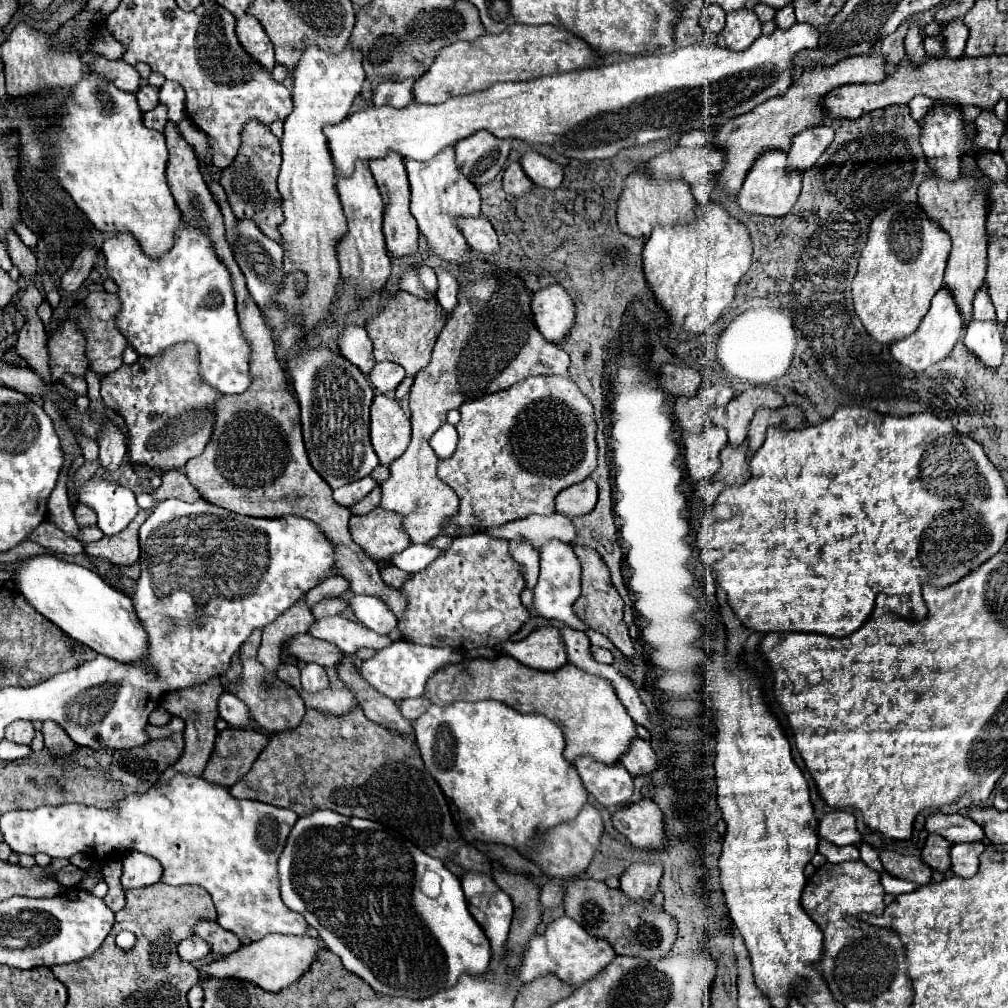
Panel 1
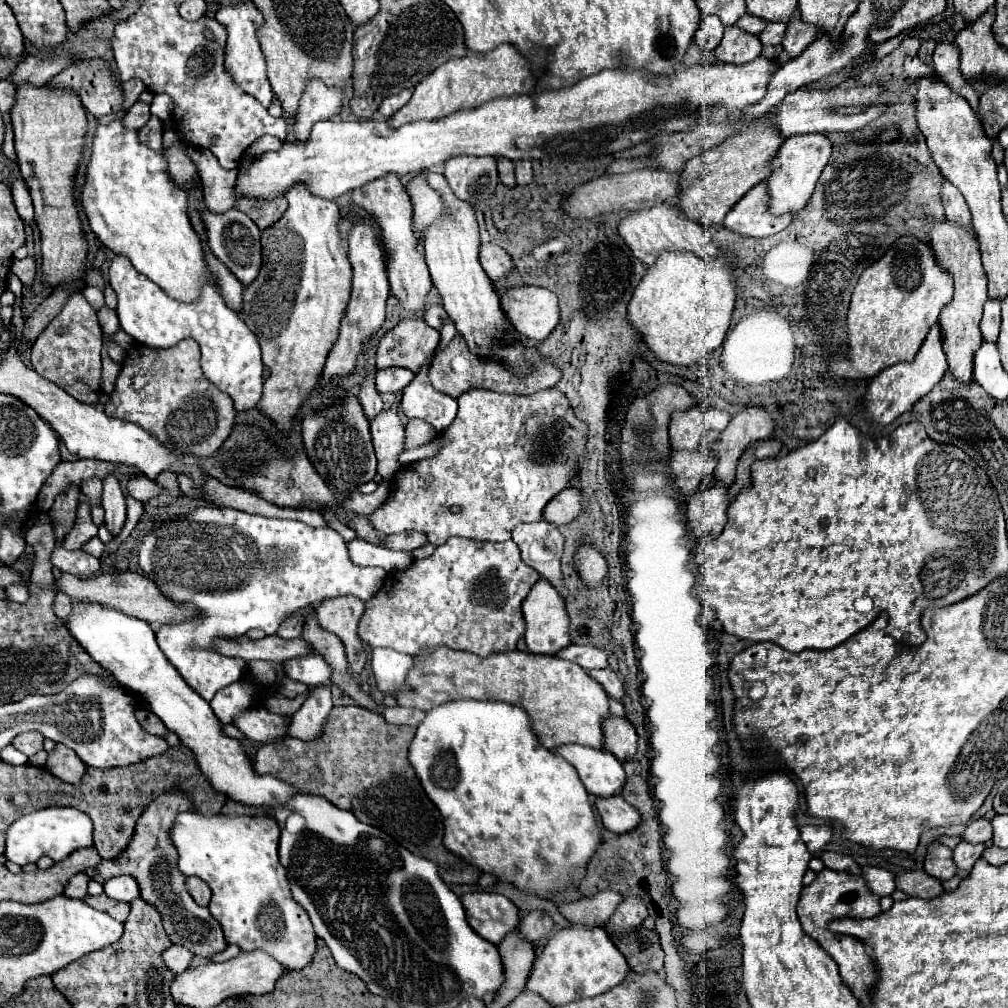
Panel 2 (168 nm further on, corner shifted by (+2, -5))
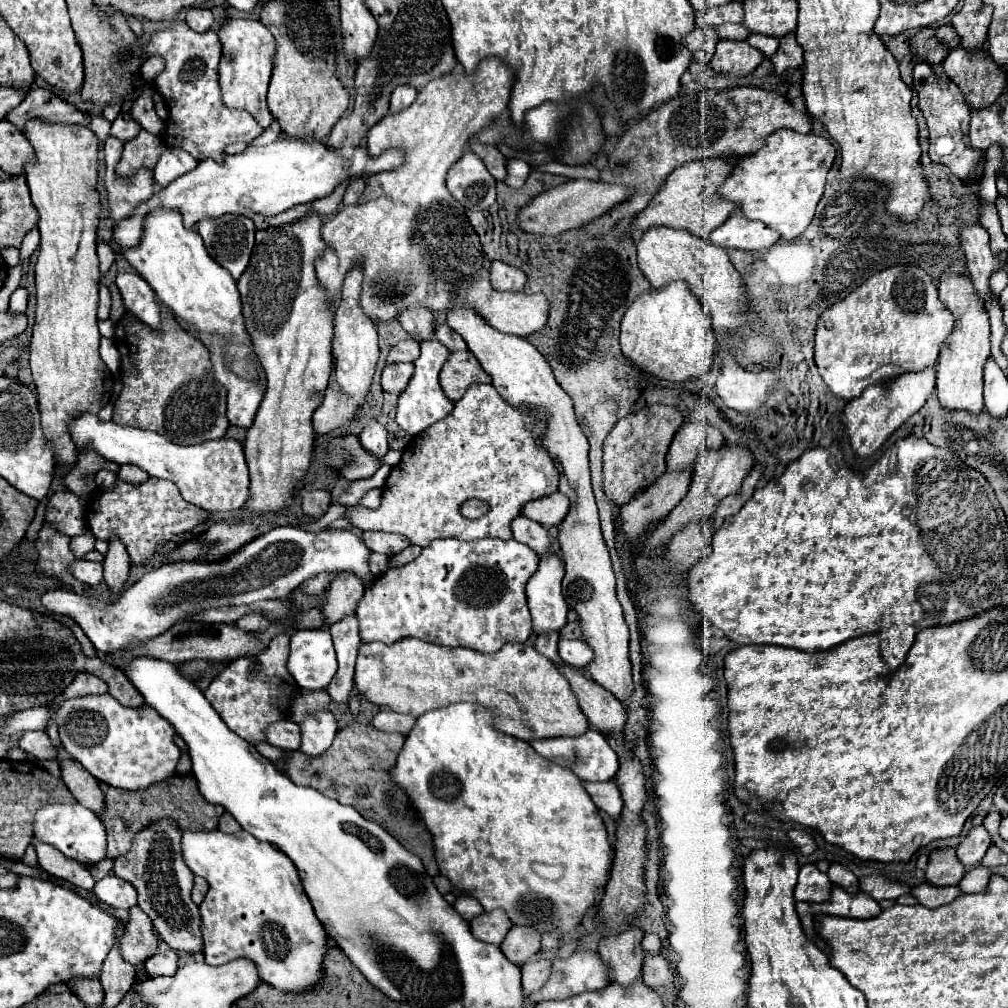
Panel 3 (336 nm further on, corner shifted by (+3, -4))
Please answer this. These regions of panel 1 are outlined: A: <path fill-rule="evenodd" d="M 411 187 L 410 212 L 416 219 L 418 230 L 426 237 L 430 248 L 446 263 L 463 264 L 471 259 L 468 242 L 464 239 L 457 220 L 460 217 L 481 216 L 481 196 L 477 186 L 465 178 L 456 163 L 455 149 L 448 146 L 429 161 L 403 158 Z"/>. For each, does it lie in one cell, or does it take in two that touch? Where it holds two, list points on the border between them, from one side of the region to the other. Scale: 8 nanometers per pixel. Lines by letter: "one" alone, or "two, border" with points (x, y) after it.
A: one

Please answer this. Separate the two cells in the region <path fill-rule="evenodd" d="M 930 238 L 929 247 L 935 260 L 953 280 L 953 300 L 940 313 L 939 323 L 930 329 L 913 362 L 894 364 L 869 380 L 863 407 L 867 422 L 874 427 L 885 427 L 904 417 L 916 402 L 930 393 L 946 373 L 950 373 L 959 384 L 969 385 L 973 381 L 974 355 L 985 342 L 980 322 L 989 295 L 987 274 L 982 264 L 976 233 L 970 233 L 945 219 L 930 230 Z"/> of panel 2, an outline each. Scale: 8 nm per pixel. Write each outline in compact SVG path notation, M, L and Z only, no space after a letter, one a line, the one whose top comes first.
M947 219L940 221L930 230L929 247L935 260L954 283L954 296L939 316L942 348L948 361L947 373L964 386L973 381L974 355L982 347L984 336L980 329L982 310L989 300L987 274L984 270L976 233L970 233Z
M939 323L935 324L927 334L926 341L919 348L913 362L901 362L893 367L880 371L874 379L869 380L868 389L864 395L863 407L867 422L874 427L885 427L895 420L904 417L912 406L928 393L944 378L948 370L948 361L942 348Z

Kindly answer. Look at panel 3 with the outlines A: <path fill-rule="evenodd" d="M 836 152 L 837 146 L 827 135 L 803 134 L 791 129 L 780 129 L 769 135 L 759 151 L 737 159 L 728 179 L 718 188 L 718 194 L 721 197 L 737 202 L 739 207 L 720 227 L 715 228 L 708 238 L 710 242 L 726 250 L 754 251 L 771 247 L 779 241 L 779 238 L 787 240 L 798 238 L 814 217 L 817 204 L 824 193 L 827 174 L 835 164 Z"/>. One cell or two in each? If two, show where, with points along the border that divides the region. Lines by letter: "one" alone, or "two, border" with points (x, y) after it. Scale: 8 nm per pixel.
A: two, border (739, 207), (748, 218), (764, 222), (775, 229), (780, 237)

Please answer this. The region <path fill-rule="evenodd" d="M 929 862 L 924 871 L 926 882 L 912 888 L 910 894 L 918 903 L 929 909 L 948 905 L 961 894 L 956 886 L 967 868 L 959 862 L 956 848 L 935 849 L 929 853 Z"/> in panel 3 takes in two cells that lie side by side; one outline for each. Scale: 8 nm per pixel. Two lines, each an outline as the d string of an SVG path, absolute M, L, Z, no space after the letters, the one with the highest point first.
M956 848L935 849L929 853L929 862L924 871L926 882L939 887L956 886L967 868L959 862Z
M923 882L921 885L913 887L910 894L924 907L936 909L936 907L953 902L961 891L957 886L939 887Z

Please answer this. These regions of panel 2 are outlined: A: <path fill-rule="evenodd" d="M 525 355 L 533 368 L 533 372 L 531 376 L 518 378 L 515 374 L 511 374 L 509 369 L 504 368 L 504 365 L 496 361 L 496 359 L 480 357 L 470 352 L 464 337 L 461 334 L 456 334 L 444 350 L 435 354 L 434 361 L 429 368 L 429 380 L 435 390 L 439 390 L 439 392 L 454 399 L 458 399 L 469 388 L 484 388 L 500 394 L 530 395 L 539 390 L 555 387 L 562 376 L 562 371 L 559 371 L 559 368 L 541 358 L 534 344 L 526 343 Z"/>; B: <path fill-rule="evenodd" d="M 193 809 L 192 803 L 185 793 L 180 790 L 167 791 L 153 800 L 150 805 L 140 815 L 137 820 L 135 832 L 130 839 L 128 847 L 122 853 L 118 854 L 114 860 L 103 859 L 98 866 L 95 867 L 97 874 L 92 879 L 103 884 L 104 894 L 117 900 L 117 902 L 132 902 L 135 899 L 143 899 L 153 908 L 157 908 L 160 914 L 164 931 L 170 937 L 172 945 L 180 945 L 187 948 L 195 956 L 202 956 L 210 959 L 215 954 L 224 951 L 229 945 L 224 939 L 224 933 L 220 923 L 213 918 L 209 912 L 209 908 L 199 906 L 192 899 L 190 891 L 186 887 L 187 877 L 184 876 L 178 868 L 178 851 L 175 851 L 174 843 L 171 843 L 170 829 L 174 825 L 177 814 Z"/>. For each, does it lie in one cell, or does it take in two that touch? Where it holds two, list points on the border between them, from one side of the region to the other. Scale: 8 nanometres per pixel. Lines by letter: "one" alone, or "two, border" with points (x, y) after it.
A: one
B: two, border (102, 883), (109, 877), (120, 874), (130, 875), (139, 888), (140, 897)

